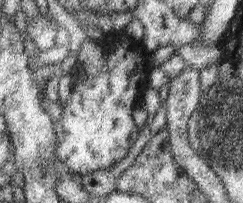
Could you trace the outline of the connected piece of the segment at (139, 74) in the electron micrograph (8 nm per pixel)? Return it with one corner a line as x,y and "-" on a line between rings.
109,32
105,35
111,38
108,49
103,48
104,65
93,77
87,75
83,66
78,66
75,87
71,97
63,102
64,115
56,122
57,155
67,171
78,177
93,171
111,168
121,163
132,152
138,140
141,127
135,124
133,112
137,102
143,96
149,84
149,70
147,57
152,55
140,42
134,42
125,36
125,32

